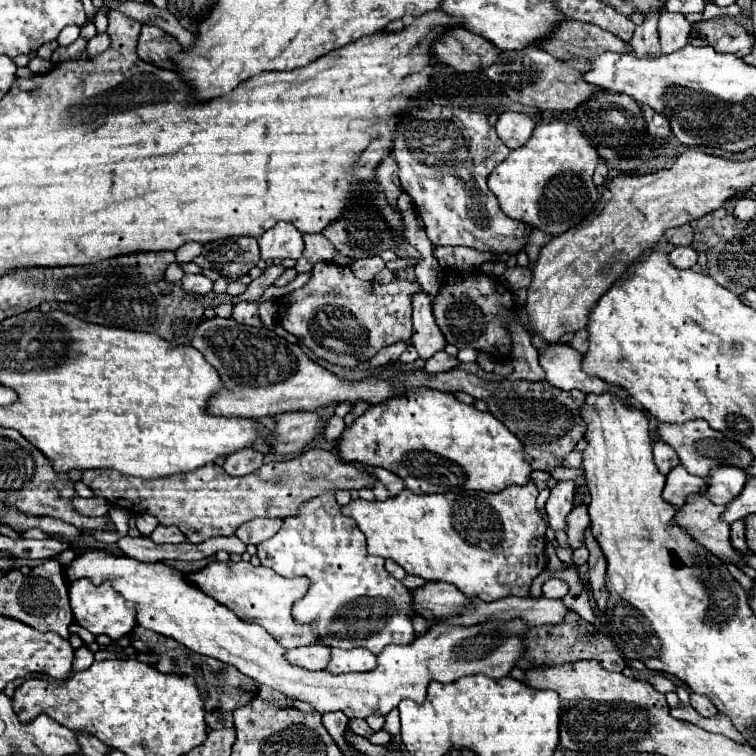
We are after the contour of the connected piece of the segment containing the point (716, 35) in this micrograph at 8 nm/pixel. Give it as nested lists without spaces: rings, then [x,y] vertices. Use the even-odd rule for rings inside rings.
[[[715,16],[711,20],[701,20],[699,36],[707,40],[707,44],[713,46],[717,52],[735,54],[739,58],[751,54],[755,44],[753,34],[733,16]]]

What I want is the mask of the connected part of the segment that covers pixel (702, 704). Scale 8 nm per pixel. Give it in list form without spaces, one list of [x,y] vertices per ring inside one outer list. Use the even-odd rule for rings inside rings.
[[[691,694],[691,706],[693,706],[699,714],[703,714],[705,718],[717,714],[717,708],[711,704],[711,700],[705,698],[705,696],[699,696],[699,694]]]

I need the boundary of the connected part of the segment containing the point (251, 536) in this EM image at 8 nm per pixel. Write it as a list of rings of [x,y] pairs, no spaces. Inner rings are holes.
[[[253,518],[237,528],[235,536],[241,538],[245,544],[261,544],[263,540],[269,540],[275,532],[279,532],[283,520],[281,518]]]

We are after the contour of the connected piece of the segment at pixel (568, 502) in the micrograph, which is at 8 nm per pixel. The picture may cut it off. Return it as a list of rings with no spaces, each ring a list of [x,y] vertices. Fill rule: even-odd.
[[[557,482],[557,486],[551,490],[551,496],[545,504],[545,512],[553,532],[567,530],[565,520],[573,508],[573,492],[575,492],[575,482]]]

